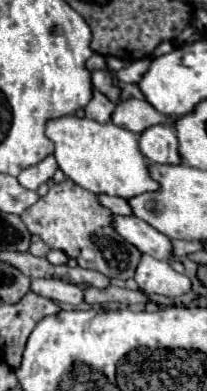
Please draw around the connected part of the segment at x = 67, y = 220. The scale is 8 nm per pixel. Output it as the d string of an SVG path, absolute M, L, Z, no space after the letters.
M71 179L51 185L47 195L39 197L35 205L21 213L21 219L33 235L39 235L51 249L73 257L83 269L99 271L109 279L131 279L135 275L141 259L139 249L119 237L113 229L113 213L99 205L97 195L75 185Z

